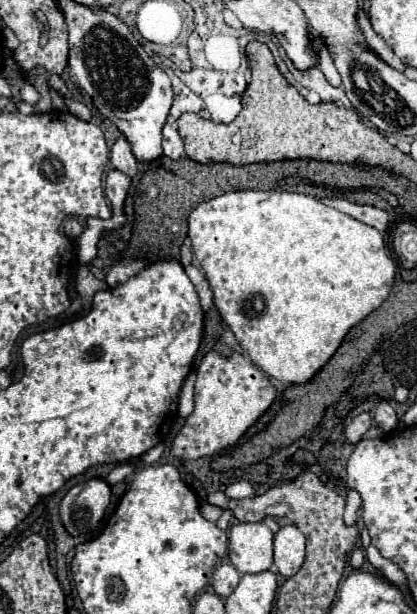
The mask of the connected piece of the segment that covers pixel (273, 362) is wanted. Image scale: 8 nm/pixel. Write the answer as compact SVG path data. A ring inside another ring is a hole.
M238 190L238 192L226 192L218 198L212 198L208 202L202 202L198 204L190 218L188 218L188 236L192 240L192 248L194 248L194 256L196 260L200 262L210 286L212 286L212 292L214 292L214 304L216 308L220 310L224 322L230 326L230 330L234 332L236 340L240 342L240 346L244 348L244 352L250 356L250 360L262 368L268 376L280 380L280 382L286 382L286 384L304 384L308 382L326 362L328 358L336 352L336 348L340 346L342 338L346 336L346 332L356 326L360 320L364 320L372 310L376 310L390 294L392 290L392 284L394 284L394 274L396 274L396 264L392 262L392 258L386 254L386 248L384 248L384 238L382 234L356 220L356 218L350 218L346 214L342 214L340 210L336 208L330 208L326 204L322 204L318 198L314 196L306 196L306 194L298 194L298 192L274 192L274 190ZM254 296L262 296L264 300L264 310L260 314L246 314L242 310L242 306L254 298Z

